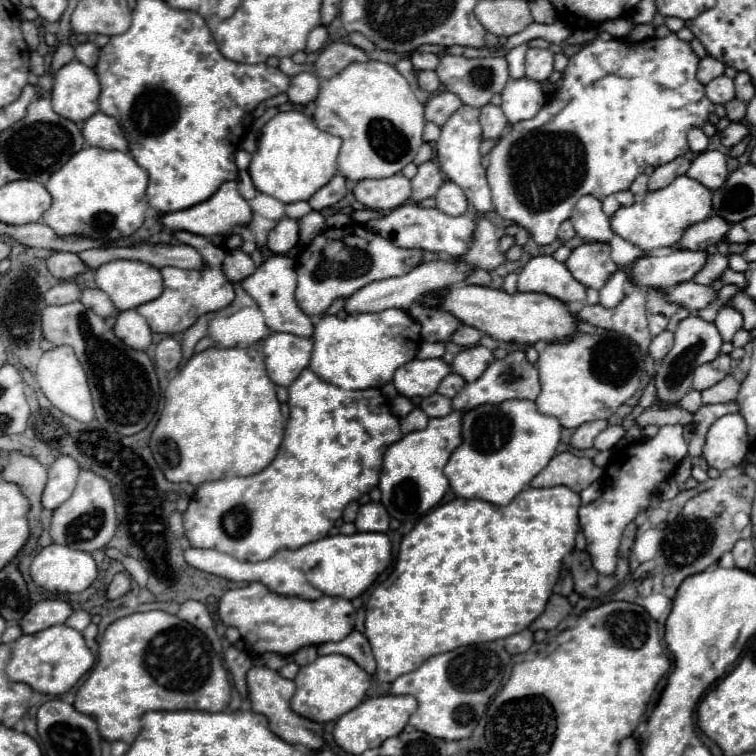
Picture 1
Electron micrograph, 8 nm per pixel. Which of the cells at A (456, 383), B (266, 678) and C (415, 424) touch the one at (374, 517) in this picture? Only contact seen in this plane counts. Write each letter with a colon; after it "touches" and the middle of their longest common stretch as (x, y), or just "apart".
A: apart
B: apart
C: apart

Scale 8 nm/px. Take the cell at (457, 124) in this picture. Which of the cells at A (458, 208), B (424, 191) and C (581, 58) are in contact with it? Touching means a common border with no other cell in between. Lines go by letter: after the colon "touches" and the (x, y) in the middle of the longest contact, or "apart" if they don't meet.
A: touches (460, 188)
B: touches (440, 168)
C: touches (489, 188)

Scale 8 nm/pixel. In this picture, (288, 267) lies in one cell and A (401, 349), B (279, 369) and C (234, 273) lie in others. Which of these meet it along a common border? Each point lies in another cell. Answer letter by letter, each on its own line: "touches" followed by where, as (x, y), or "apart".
A: touches (312, 329)
B: touches (292, 334)
C: touches (248, 275)

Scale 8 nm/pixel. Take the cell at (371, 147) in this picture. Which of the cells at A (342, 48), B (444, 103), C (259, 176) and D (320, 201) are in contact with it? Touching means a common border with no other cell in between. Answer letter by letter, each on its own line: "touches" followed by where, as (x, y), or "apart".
A: touches (344, 68)
B: touches (423, 113)
C: touches (330, 134)
D: touches (343, 175)

